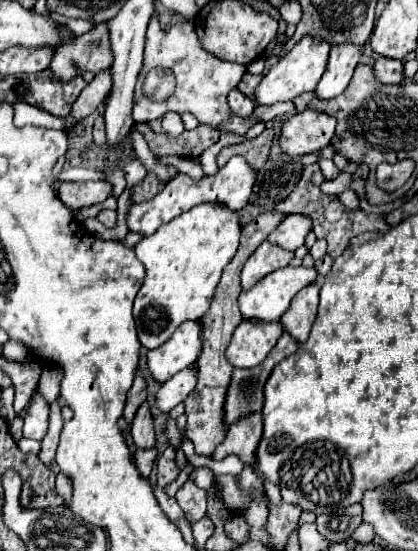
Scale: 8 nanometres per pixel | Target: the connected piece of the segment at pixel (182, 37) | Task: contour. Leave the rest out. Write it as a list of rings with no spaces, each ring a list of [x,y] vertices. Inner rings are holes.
[[[157,16],[151,18],[149,22],[149,28],[147,28],[147,40],[145,40],[145,64],[143,64],[143,70],[139,74],[139,82],[137,82],[137,88],[135,88],[135,106],[133,106],[133,120],[135,122],[153,122],[153,120],[161,120],[163,114],[167,112],[177,112],[177,114],[183,114],[183,112],[191,112],[199,124],[207,124],[207,126],[213,126],[221,132],[233,132],[233,134],[239,134],[239,136],[245,136],[247,130],[257,124],[257,122],[271,122],[273,118],[277,116],[283,116],[283,114],[293,114],[295,112],[295,106],[289,104],[289,102],[281,102],[281,104],[273,104],[271,108],[257,108],[249,118],[241,118],[237,114],[231,112],[229,104],[227,104],[227,94],[237,87],[241,81],[243,74],[247,72],[247,66],[243,64],[233,64],[233,62],[227,62],[227,60],[221,60],[209,52],[205,52],[201,48],[201,42],[195,34],[195,26],[193,22],[183,22],[183,24],[175,24],[171,26],[167,32],[163,32],[159,28],[159,20]],[[151,68],[167,68],[175,74],[175,80],[177,80],[177,86],[175,86],[175,92],[169,100],[163,100],[163,102],[151,102],[149,98],[145,98],[141,94],[141,86],[143,86],[143,80],[147,76],[147,72]]]

